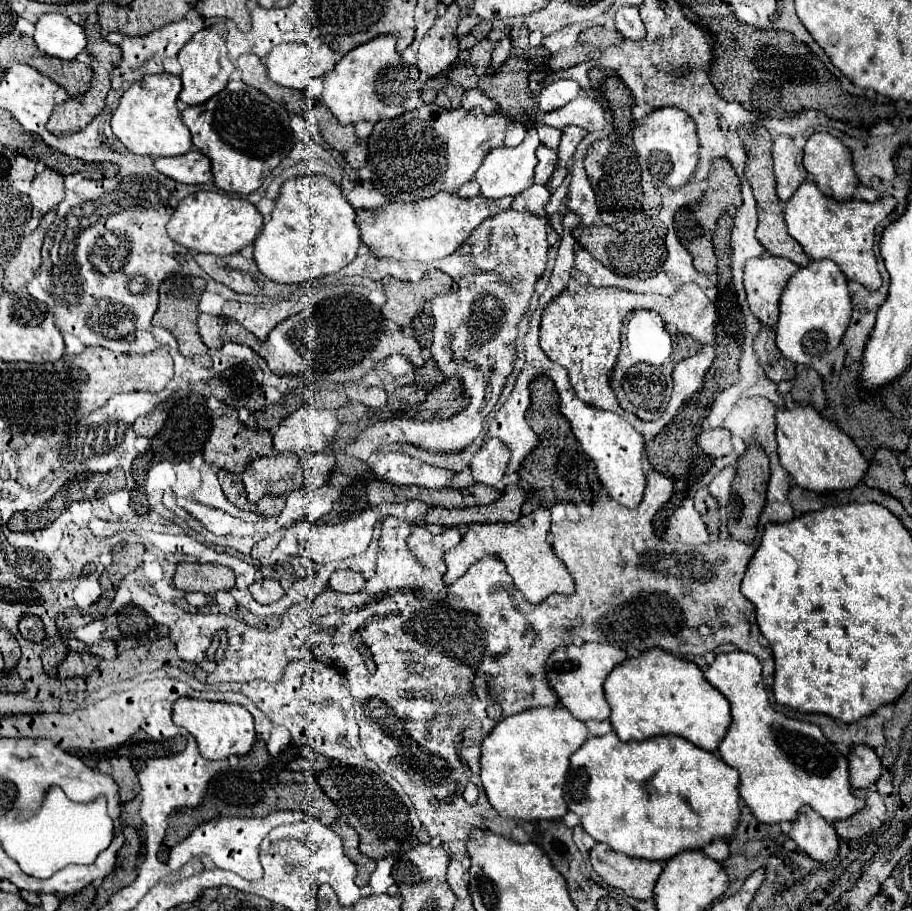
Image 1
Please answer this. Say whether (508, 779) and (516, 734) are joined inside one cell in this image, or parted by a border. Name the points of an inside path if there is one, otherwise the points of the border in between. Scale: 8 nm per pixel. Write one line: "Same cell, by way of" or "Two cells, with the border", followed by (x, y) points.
Same cell, by way of (517, 771)

